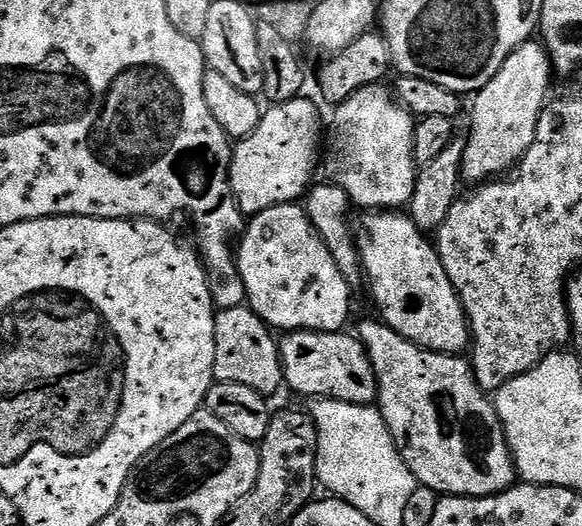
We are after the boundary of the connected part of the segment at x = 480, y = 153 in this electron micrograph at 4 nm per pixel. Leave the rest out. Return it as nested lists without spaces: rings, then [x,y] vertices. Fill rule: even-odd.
[[[530,40],[515,48],[511,56],[507,56],[503,68],[499,68],[493,79],[477,91],[472,99],[473,123],[465,138],[461,169],[461,177],[466,183],[484,184],[494,176],[508,175],[520,163],[537,139],[539,116],[550,97],[549,81],[552,78],[555,78],[555,71],[544,45]]]

